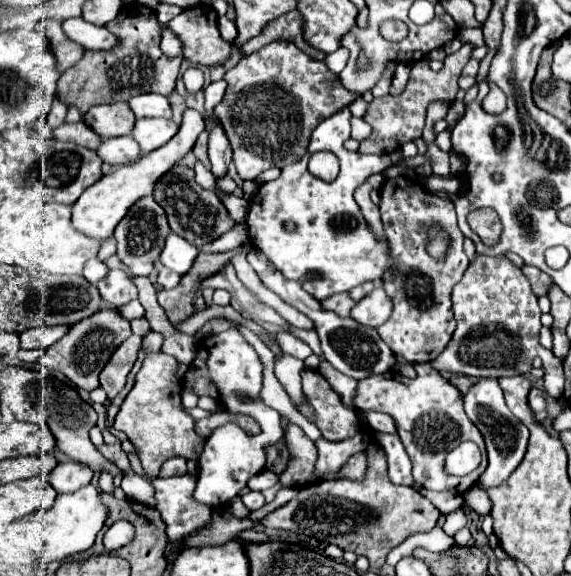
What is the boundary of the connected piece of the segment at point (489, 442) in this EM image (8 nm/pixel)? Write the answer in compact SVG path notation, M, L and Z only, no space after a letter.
M479 379L477 383L473 383L469 387L469 391L463 395L463 407L465 407L467 417L481 431L485 445L487 445L489 465L487 465L485 473L481 475L479 483L483 489L495 487L495 485L503 483L505 477L509 477L517 469L517 465L521 463L521 459L525 455L527 439L529 439L529 429L525 425L521 425L519 419L515 419L513 413L509 411L509 407L505 405L503 391L501 391L497 379Z

